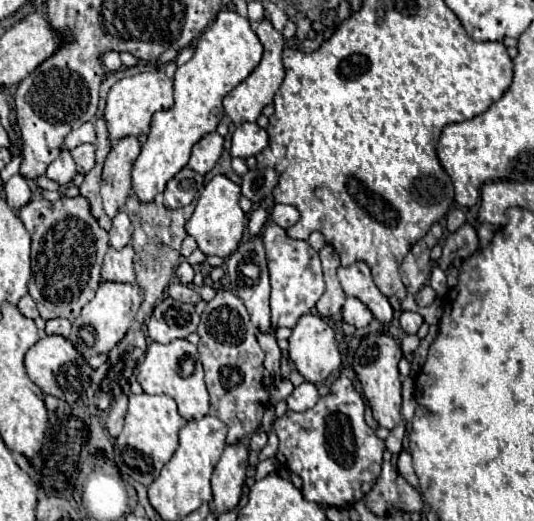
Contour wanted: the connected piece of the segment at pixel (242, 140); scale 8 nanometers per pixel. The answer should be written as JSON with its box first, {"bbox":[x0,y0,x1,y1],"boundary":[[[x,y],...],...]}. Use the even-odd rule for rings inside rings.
{"bbox":[232,123,268,157],"boundary":[[[242,123],[240,127],[236,127],[234,135],[232,135],[232,157],[250,157],[250,155],[258,155],[264,147],[268,145],[268,133],[266,129],[258,127],[256,123]]]}

